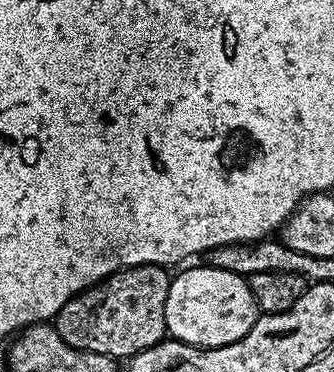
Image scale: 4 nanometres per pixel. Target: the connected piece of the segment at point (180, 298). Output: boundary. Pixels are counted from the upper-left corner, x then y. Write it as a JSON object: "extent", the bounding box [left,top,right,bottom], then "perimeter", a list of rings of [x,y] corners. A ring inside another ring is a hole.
{"extent":[166,265,258,347],"perimeter":[[[209,265],[188,267],[171,276],[166,293],[167,334],[195,347],[230,345],[255,325],[258,308],[254,293],[248,291],[248,280],[238,273]]]}

